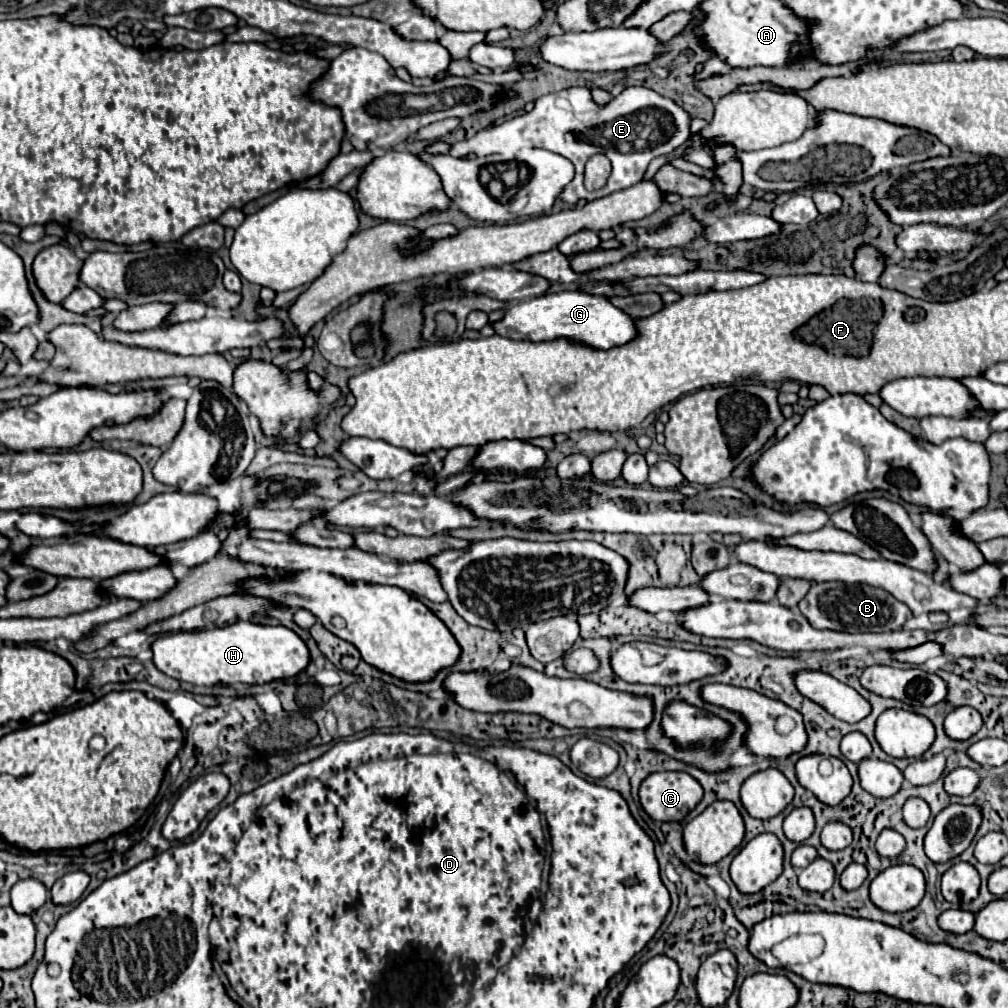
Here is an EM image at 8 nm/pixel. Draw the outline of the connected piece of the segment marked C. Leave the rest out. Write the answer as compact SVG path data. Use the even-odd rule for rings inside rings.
M685 772L649 774L639 788L643 810L659 822L683 820L703 798L701 784Z

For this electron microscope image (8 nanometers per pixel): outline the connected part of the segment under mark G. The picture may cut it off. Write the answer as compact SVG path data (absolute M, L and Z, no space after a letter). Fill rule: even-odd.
M549 292L539 298L531 298L525 302L513 302L505 316L499 322L493 322L491 328L499 336L507 336L511 340L529 340L529 342L547 342L555 338L571 338L575 342L587 344L591 348L609 350L613 346L621 346L635 338L637 328L631 316L623 310L615 308L603 296L591 296L585 292Z

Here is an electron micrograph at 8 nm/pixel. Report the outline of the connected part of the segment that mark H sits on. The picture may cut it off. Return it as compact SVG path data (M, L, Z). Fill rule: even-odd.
M235 622L223 628L197 632L171 632L153 642L153 664L167 676L189 684L267 684L293 678L309 664L307 644L285 626Z

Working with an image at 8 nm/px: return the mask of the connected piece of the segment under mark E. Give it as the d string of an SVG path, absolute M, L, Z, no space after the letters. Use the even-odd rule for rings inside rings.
M627 86L619 96L611 98L611 102L603 106L595 104L589 88L567 88L561 92L541 96L539 100L535 100L535 108L523 116L515 116L497 126L489 124L487 128L479 130L473 138L455 144L437 140L429 144L425 152L447 154L455 158L461 158L469 152L477 156L489 156L489 154L519 152L519 140L529 142L529 146L533 148L545 148L549 152L555 152L571 160L571 164L575 166L575 176L571 184L563 188L559 198L569 204L575 204L581 198L591 202L641 182L649 162L657 156L665 156L681 148L687 142L689 134L691 134L689 112L671 98L665 98L651 88ZM595 154L605 154L609 158L611 176L603 188L589 192L583 186L583 168L585 162Z

